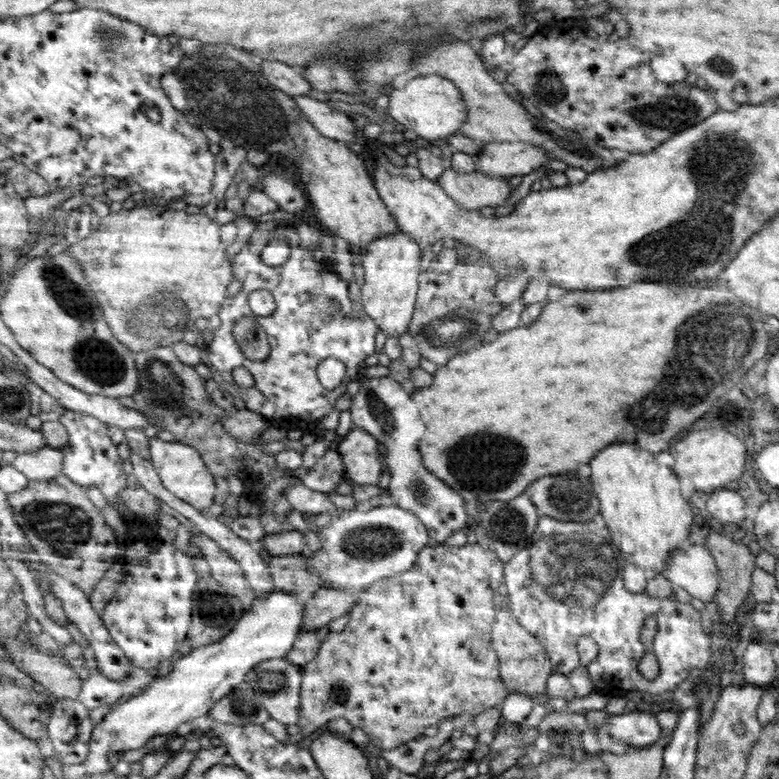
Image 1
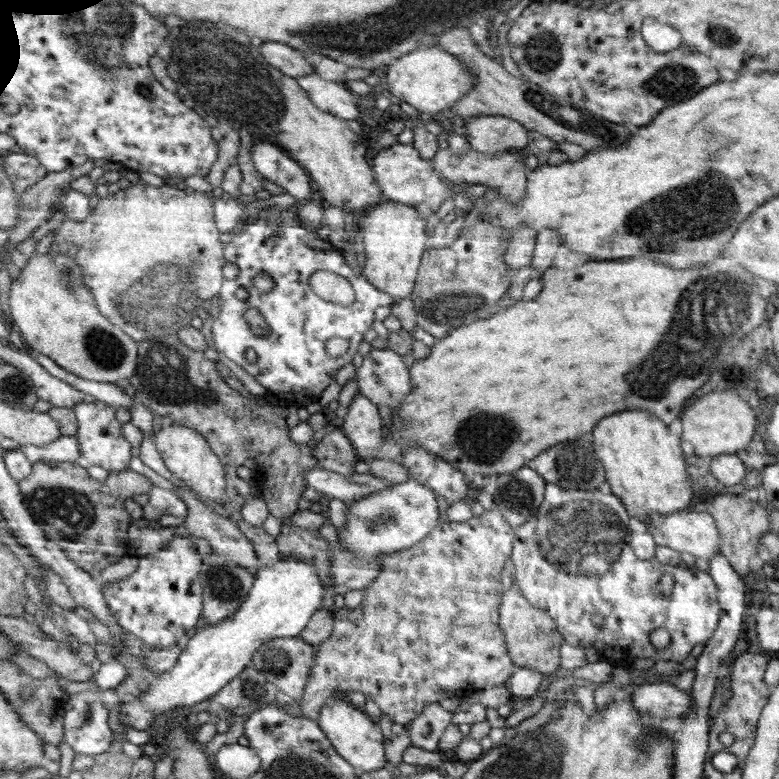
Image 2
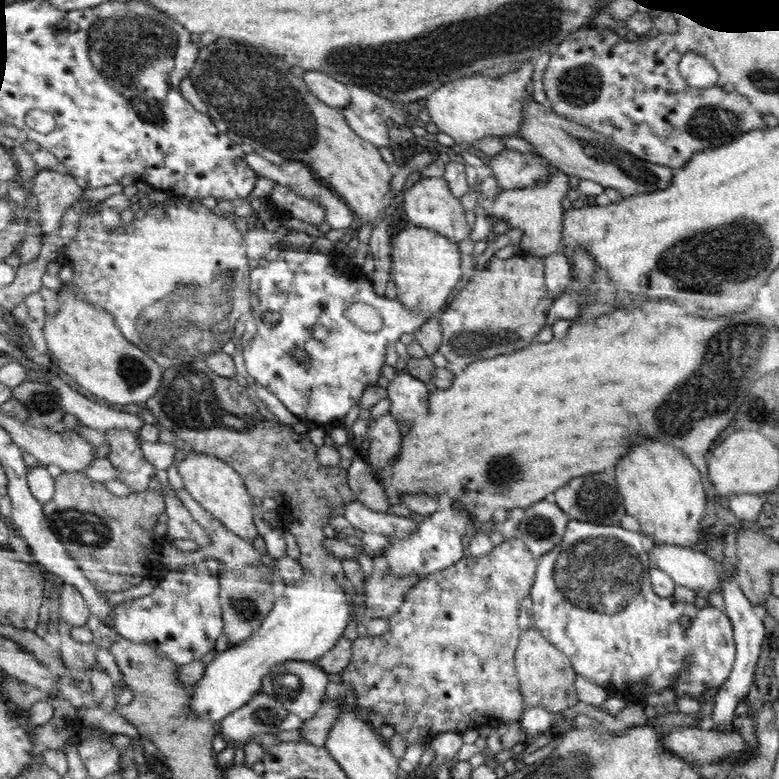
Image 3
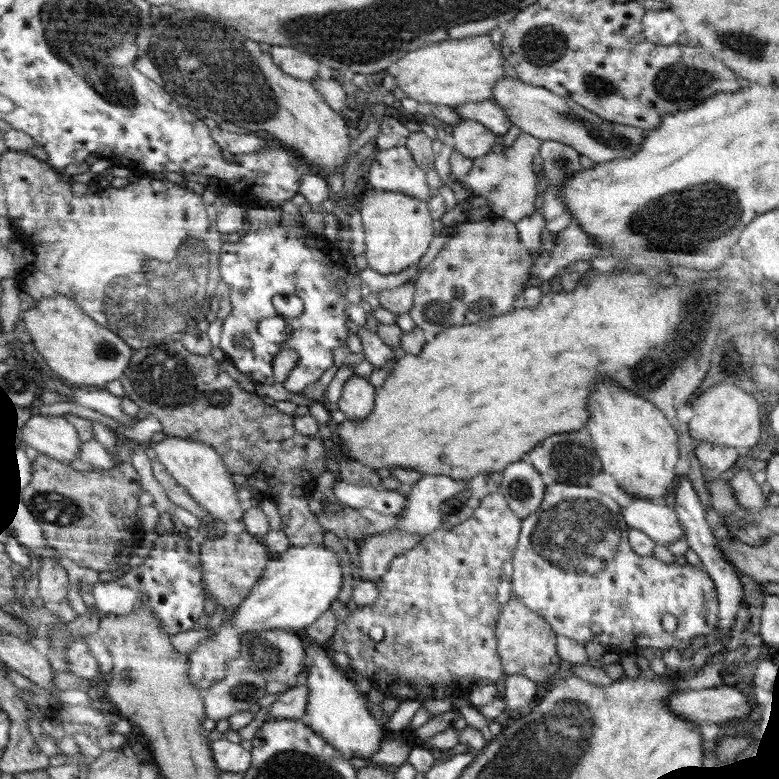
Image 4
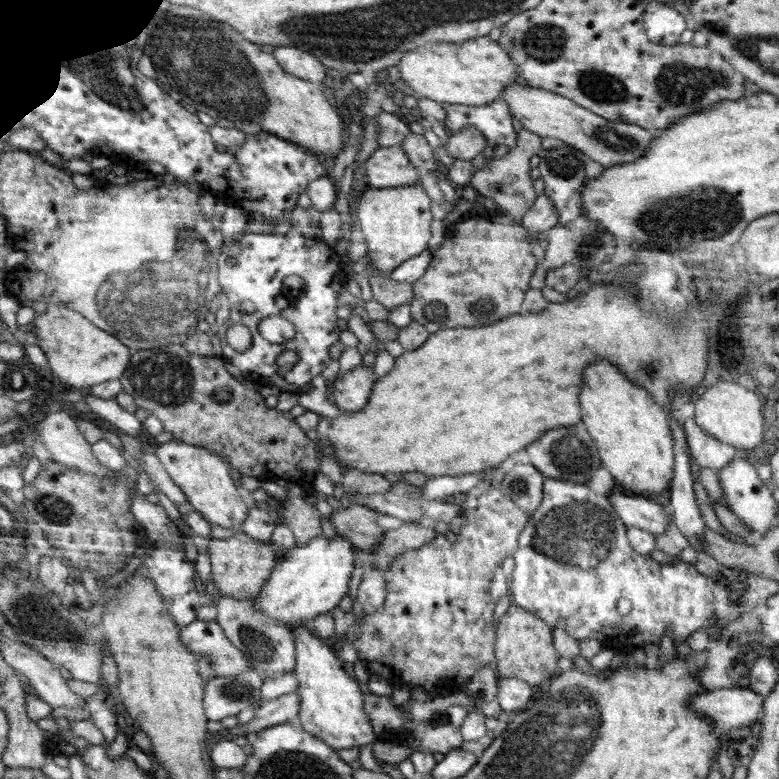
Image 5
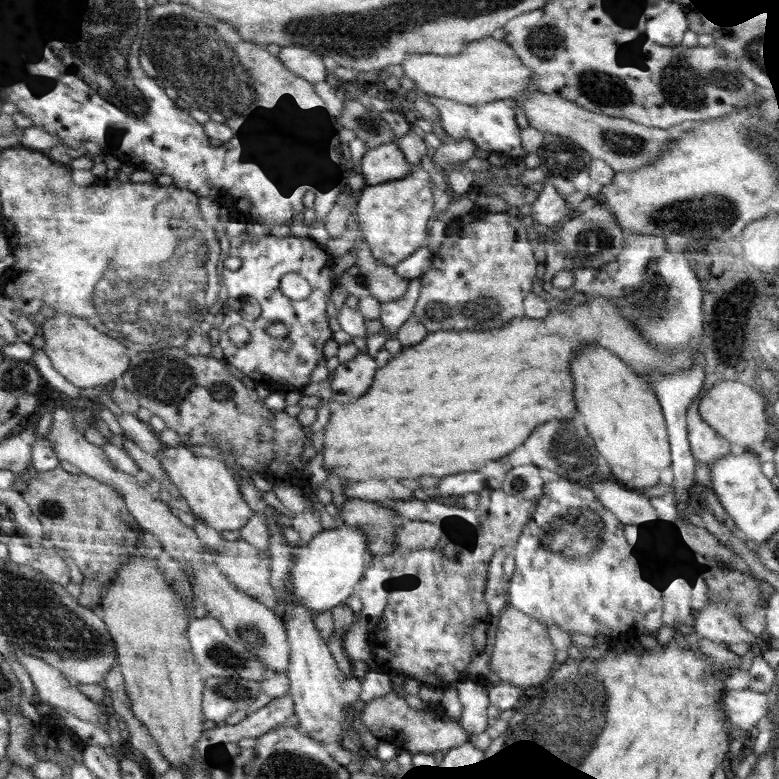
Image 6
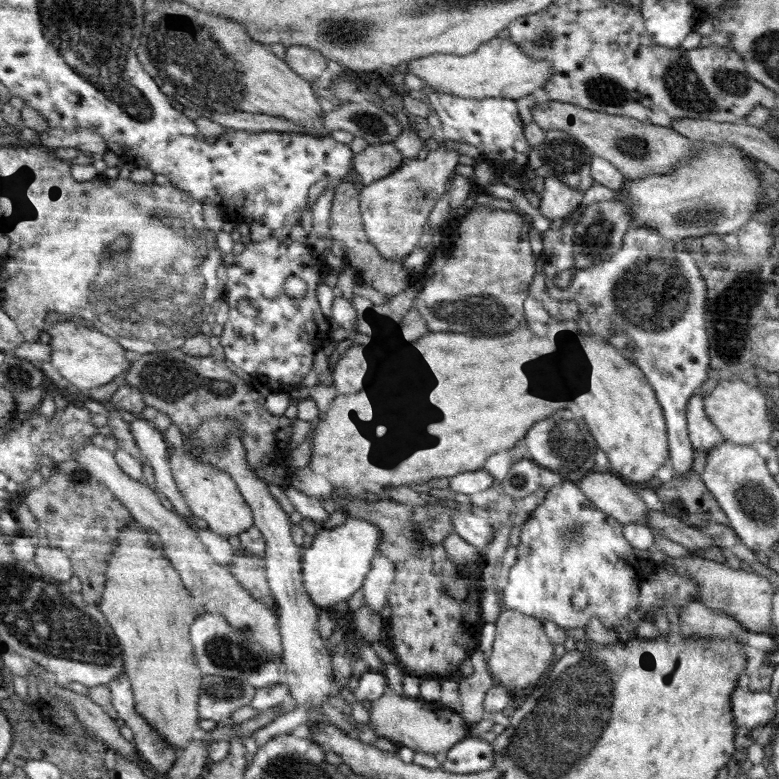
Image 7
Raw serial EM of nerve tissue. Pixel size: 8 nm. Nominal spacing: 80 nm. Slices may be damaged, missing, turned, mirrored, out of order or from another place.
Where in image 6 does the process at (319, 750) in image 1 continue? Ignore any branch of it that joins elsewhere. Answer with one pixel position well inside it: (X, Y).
(321, 693)

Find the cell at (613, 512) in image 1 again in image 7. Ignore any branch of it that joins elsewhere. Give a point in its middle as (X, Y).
(622, 410)

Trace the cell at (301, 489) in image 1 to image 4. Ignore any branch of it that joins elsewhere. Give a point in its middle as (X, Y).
(378, 498)

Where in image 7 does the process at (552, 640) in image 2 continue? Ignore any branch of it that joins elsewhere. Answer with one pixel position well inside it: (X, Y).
(521, 654)

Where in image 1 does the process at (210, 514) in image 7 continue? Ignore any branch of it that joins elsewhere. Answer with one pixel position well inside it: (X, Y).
(179, 466)

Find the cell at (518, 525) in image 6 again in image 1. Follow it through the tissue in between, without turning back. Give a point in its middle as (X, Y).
(416, 650)

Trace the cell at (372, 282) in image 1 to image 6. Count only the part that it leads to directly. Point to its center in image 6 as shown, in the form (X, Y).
(393, 216)

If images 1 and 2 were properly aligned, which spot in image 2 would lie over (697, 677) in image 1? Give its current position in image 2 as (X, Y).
(708, 645)

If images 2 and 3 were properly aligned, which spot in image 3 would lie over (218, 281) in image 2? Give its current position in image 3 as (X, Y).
(247, 306)

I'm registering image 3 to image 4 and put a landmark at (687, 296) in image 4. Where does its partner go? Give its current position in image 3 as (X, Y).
(715, 337)

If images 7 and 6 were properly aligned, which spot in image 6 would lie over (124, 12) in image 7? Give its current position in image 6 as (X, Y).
(124, 12)

